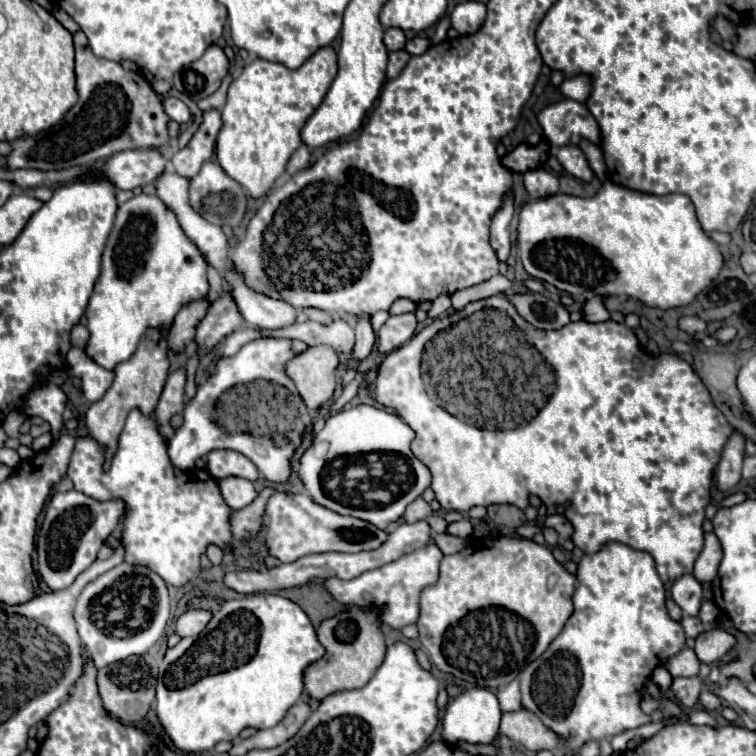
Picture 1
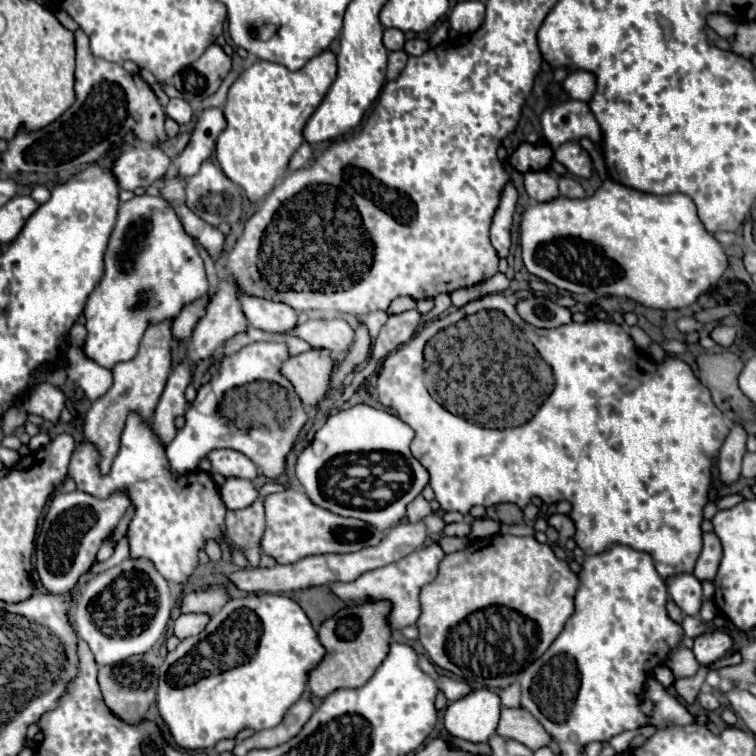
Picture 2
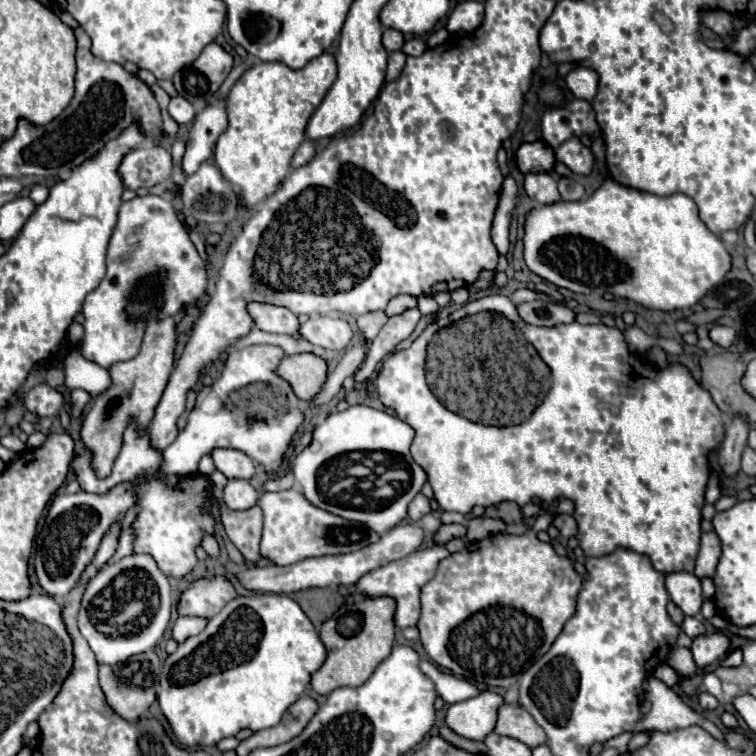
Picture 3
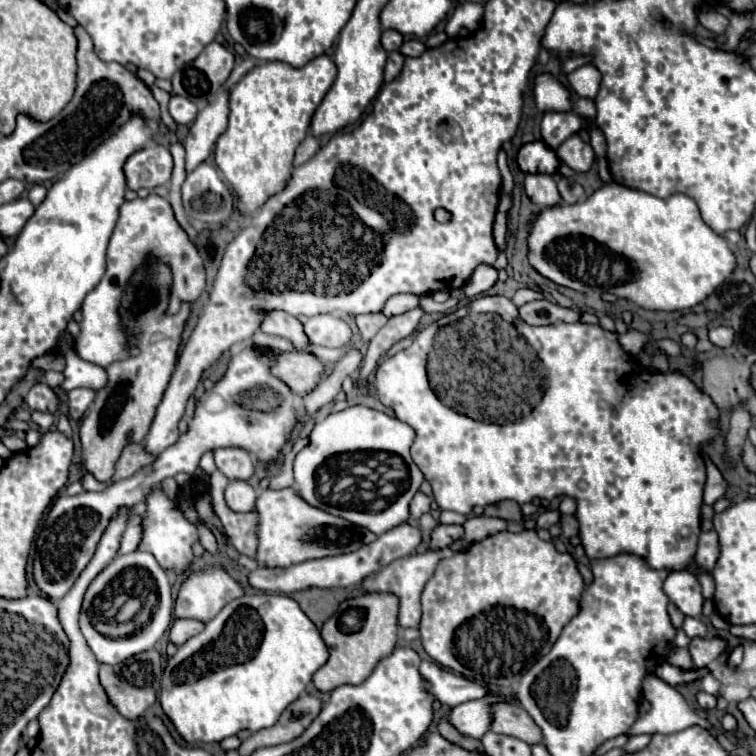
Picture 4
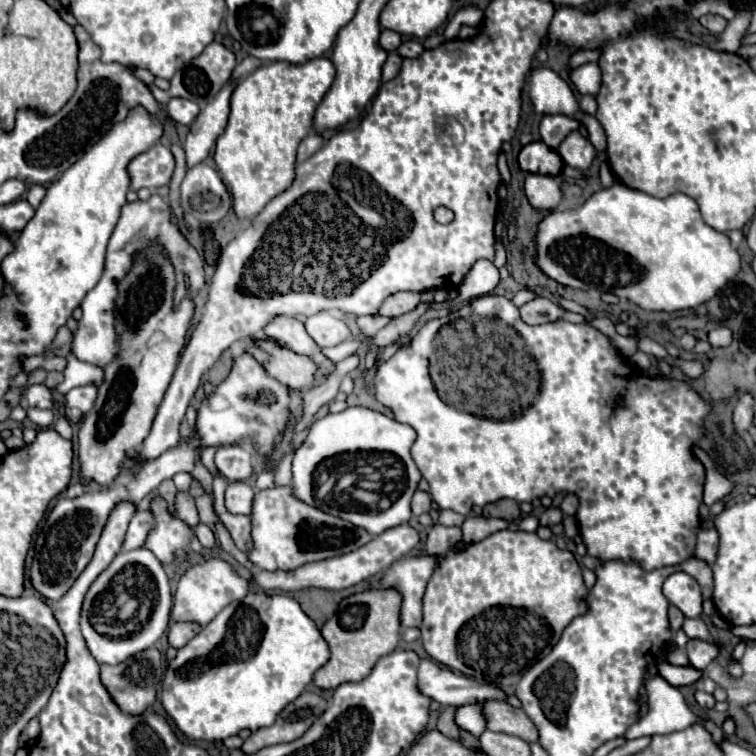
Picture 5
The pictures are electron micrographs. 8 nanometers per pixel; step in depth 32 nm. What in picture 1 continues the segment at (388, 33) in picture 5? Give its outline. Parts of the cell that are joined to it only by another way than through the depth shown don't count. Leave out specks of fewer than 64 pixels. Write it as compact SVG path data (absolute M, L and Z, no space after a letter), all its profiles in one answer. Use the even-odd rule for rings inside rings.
M388 28L384 32L384 44L388 50L402 50L406 44L406 36L400 28Z

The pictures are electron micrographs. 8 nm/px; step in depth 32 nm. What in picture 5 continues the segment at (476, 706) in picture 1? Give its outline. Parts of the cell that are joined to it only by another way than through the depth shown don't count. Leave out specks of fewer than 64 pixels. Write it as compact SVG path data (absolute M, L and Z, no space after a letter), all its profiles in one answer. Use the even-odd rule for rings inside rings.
M464 704L458 708L456 724L458 724L458 728L468 730L474 736L480 736L486 730L484 718L480 718L480 714L476 714L476 706L472 706L472 704Z

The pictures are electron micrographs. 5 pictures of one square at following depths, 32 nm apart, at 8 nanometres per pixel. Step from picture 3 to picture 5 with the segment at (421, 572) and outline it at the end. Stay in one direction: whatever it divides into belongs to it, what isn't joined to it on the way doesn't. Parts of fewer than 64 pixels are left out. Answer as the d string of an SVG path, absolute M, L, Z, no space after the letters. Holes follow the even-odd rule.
M412 556L396 560L382 576L380 588L392 586L400 590L402 594L402 614L400 622L402 626L414 626L420 628L422 624L422 596L426 590L426 584L436 568L436 562L432 558L424 556Z

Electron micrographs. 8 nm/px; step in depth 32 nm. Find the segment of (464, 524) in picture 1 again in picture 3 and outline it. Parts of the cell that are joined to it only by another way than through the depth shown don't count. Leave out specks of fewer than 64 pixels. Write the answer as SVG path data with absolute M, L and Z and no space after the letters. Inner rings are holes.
M442 524L438 532L434 534L434 542L438 546L444 546L452 538L462 538L466 536L466 526L464 524Z

